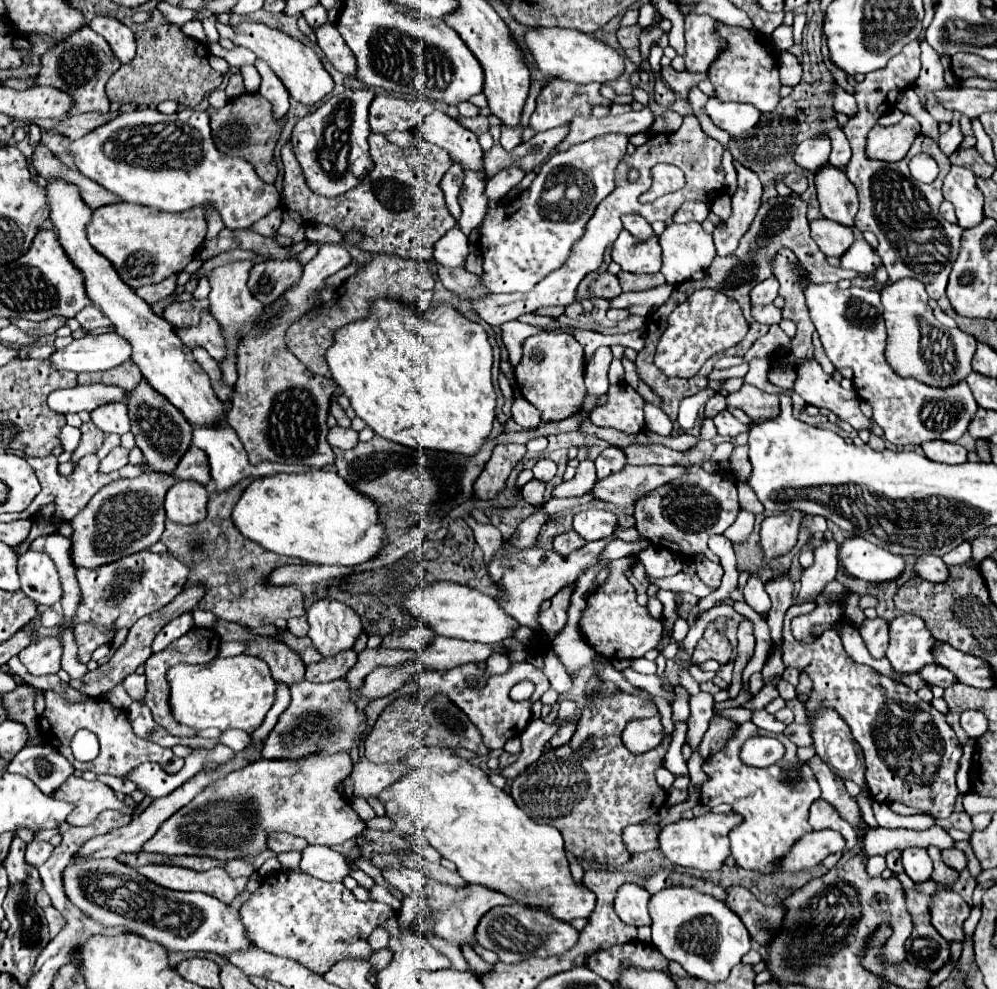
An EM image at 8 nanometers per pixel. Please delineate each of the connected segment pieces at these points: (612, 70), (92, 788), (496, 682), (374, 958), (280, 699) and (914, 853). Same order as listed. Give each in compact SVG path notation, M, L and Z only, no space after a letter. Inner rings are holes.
M537 27L525 35L525 43L535 59L537 69L555 79L575 81L579 85L593 83L593 81L609 83L619 79L625 73L625 61L623 61L623 55L617 53L617 49L575 29L561 29L561 27L539 29Z
M75 775L57 787L57 791L53 791L53 797L75 805L75 809L69 813L69 819L65 819L73 827L85 827L93 823L93 819L105 809L119 809L122 813L131 815L139 806L139 803L132 807L126 806L115 797L113 789L101 781L85 781L83 777Z
M467 663L461 667L453 667L453 669L445 669L445 671L425 671L421 669L415 675L415 681L419 685L419 693L415 695L419 703L429 703L433 699L433 695L445 695L451 703L455 703L479 729L483 735L483 741L489 749L503 749L503 745L513 739L519 737L523 733L523 729L527 727L529 719L531 719L531 705L533 701L539 701L541 695L549 689L549 679L545 677L545 673L541 669L535 669L531 663L513 663L511 669L505 675L489 675L489 681L485 681L485 685L477 691L475 687L471 687L469 679L471 677L483 677L481 667L475 663ZM519 681L533 681L535 683L535 693L529 701L511 701L509 699L509 691L515 683Z
M377 951L377 953L373 953L367 961L369 961L373 967L383 969L383 967L391 961L391 957L393 957L393 953L391 953L391 951Z
M277 683L277 697L275 697L275 703L273 703L273 707L269 709L269 713L267 713L263 725L261 725L257 731L251 733L251 743L261 743L261 739L265 739L265 737L269 735L269 731L275 727L279 715L287 709L289 699L291 699L291 697L289 697L289 687L285 687L285 683Z
M917 847L905 849L903 851L903 867L913 883L925 883L931 879L933 863L925 849L917 849Z

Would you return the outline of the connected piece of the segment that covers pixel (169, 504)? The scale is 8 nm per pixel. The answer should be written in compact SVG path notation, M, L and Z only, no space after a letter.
M177 481L165 497L167 517L181 525L193 525L207 517L209 493L197 481Z

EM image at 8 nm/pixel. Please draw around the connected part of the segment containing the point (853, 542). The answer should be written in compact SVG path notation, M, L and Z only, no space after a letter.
M847 539L839 547L839 563L855 577L869 585L891 583L905 571L903 555L895 555L883 547L869 543L867 539Z

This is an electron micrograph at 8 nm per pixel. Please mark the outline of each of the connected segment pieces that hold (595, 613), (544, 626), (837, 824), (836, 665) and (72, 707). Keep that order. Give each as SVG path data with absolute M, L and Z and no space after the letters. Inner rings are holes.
M621 557L609 563L611 575L603 585L597 587L593 595L587 599L587 609L579 621L579 629L583 631L587 643L593 647L595 653L607 659L639 659L647 651L655 649L663 635L663 623L649 615L647 607L641 607L635 601L635 589L627 581L625 571L631 569L635 563L633 557Z
M573 585L563 587L563 589L551 599L551 607L539 611L539 627L541 627L541 631L559 633L559 631L565 627L571 593L573 593Z
M823 799L815 801L811 805L811 817L809 817L809 823L815 831L821 831L821 829L833 829L833 831L839 831L843 835L843 839L849 843L847 849L851 849L855 843L857 843L857 831L847 823L843 821L837 811L825 803Z
M815 603L793 605L783 621L783 655L785 667L805 672L813 681L813 703L809 713L817 707L833 707L849 725L855 741L863 749L867 765L867 787L871 797L879 803L899 801L909 807L931 811L937 819L949 817L959 795L955 785L955 771L961 759L961 745L955 731L931 703L925 703L903 683L877 673L871 667L855 663L843 649L837 631L825 631L819 641L801 643L791 635L789 621L793 615L811 613ZM885 747L891 751L885 755ZM901 751L901 755L893 755ZM891 761L897 761L901 771L891 771Z
M45 691L45 711L39 719L39 729L41 729L41 737L45 739L45 743L49 743L51 747L55 747L61 755L65 755L65 759L81 771L93 771L93 773L105 773L105 775L115 775L115 777L127 777L129 771L133 771L133 767L139 767L141 763L157 763L163 769L163 763L167 765L167 771L173 771L173 753L171 749L165 749L153 741L141 739L133 733L131 723L125 715L125 711L119 711L117 707L113 707L109 701L99 699L99 697L91 697L91 699L83 699L77 703L71 703L67 699L63 699L59 693L55 691ZM79 727L85 727L89 731L93 731L99 737L101 743L101 753L95 761L91 763L81 763L73 757L69 741L75 735L75 731L79 731Z

